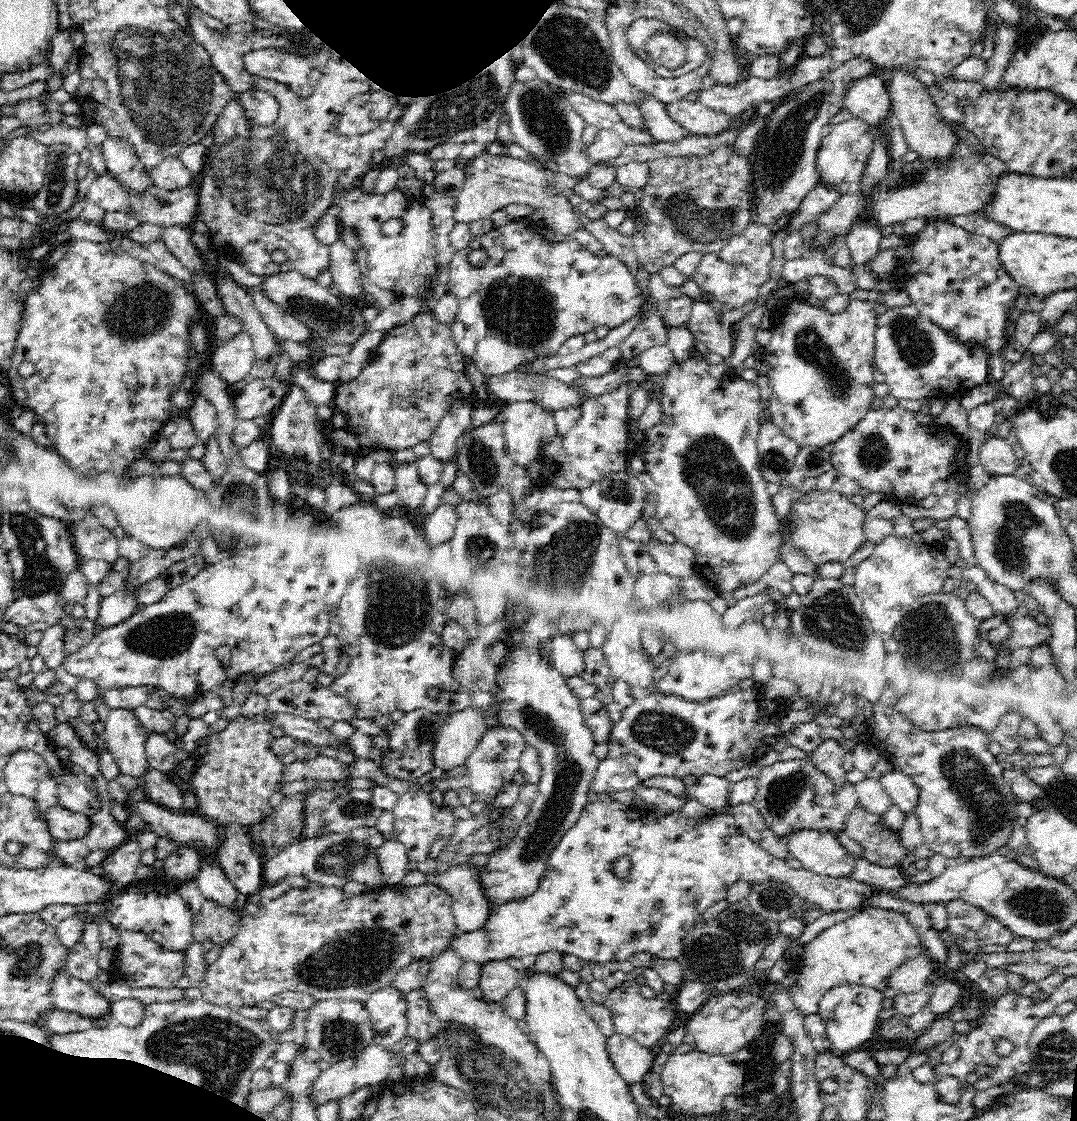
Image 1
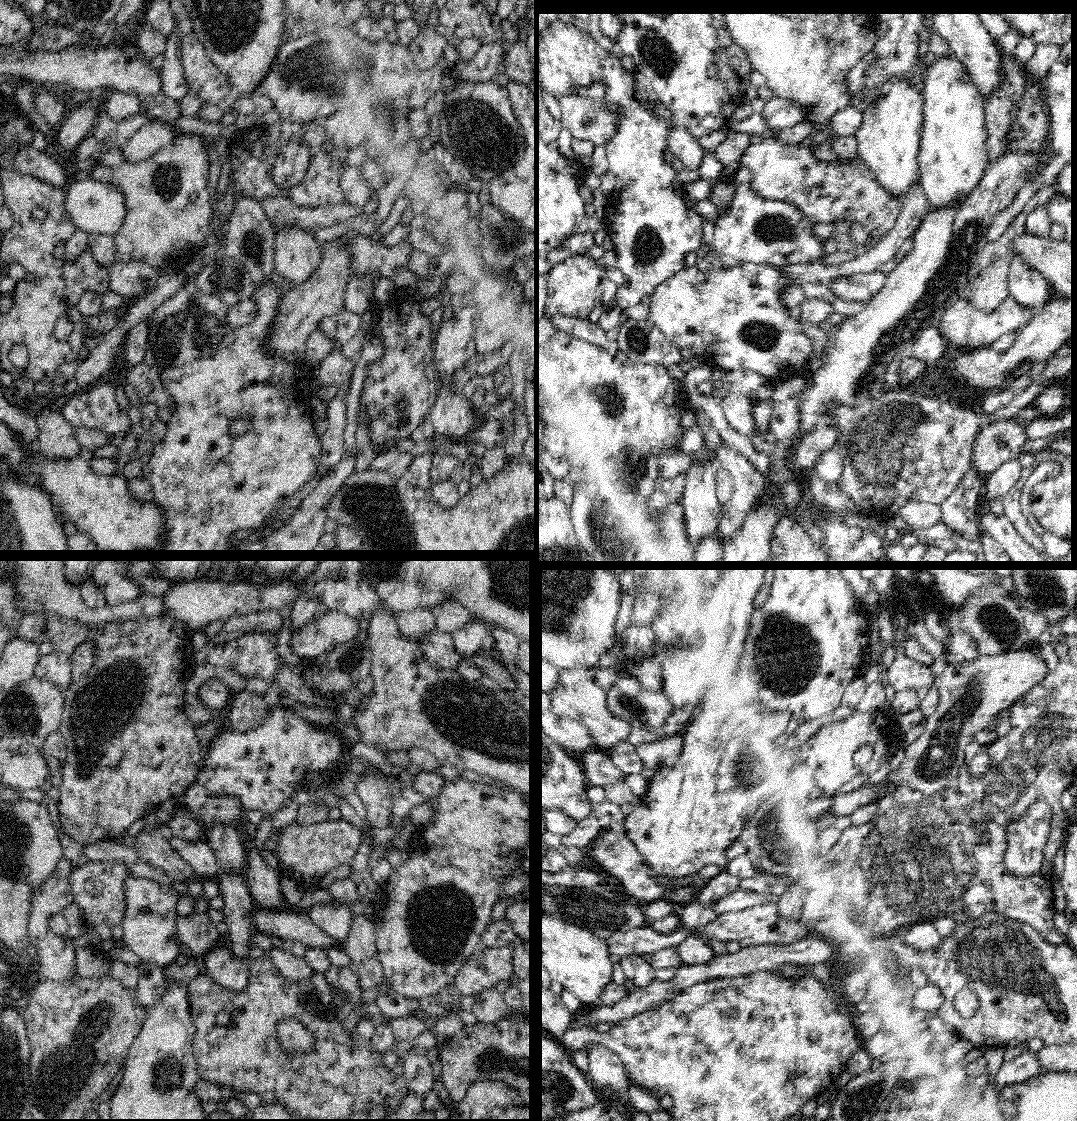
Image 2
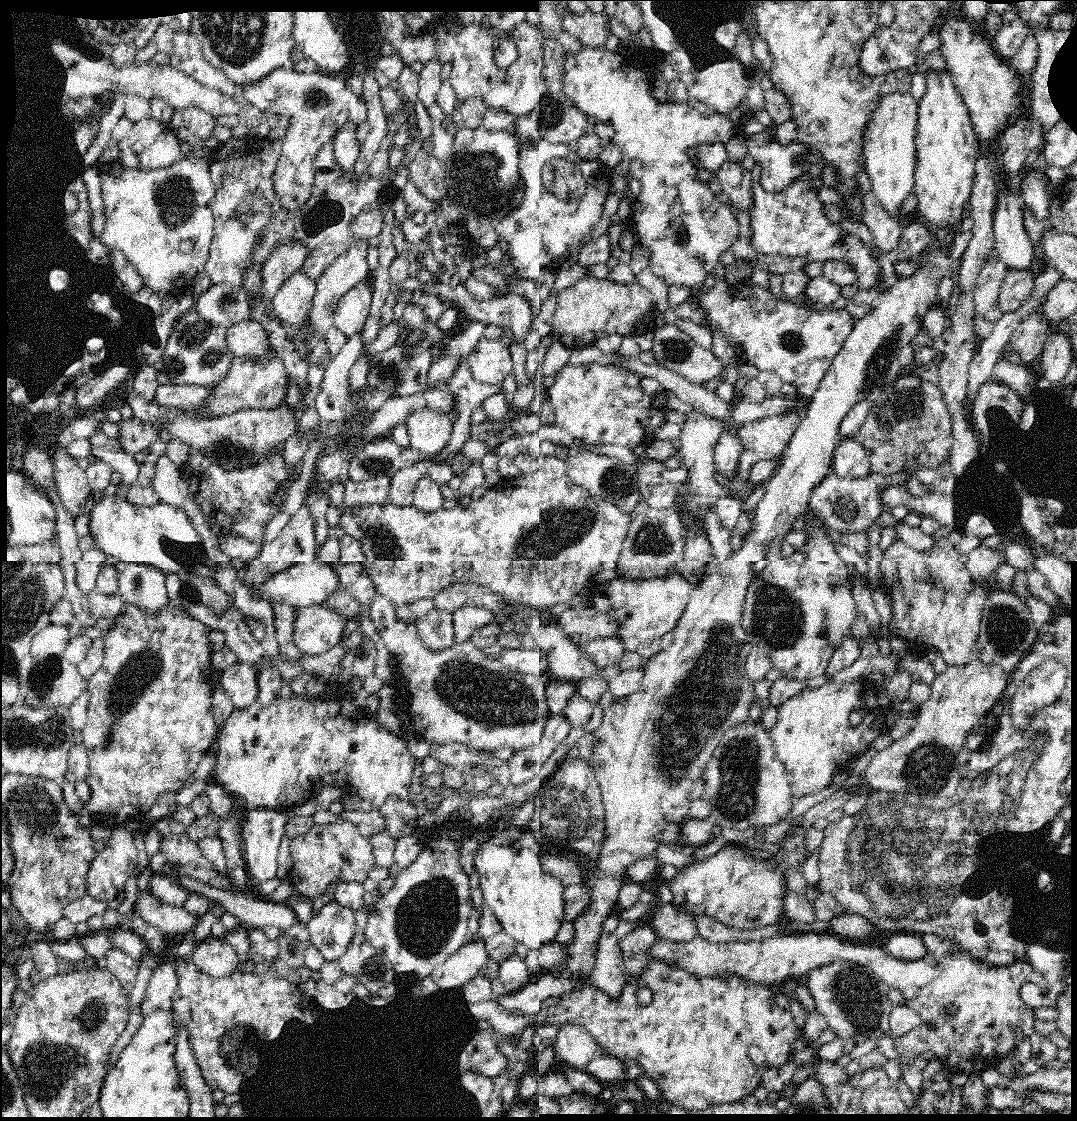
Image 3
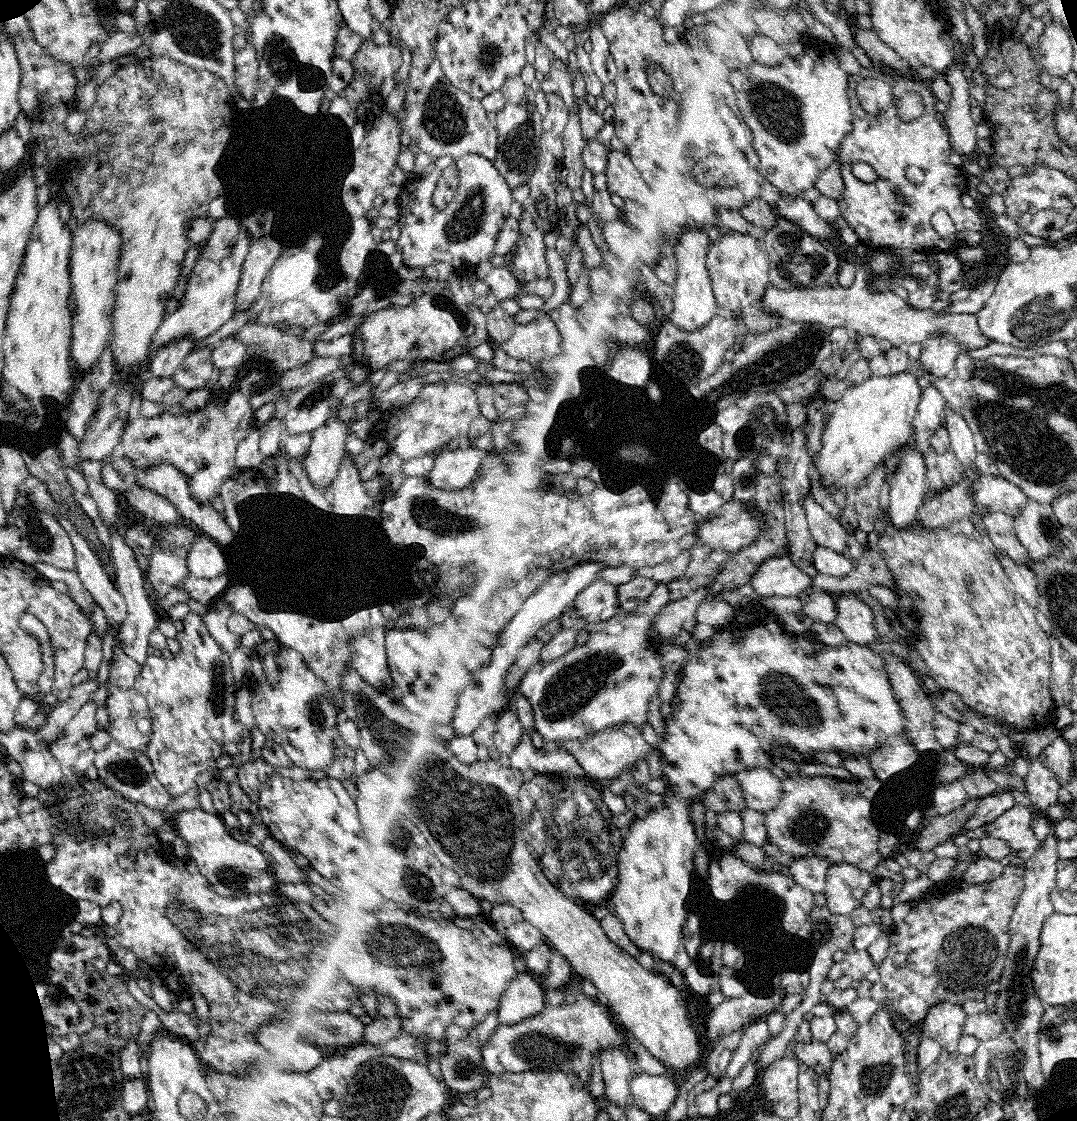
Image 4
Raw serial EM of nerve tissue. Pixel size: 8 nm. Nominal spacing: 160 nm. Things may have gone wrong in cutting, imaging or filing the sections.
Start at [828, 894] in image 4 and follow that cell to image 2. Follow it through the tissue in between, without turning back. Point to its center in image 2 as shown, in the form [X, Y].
[334, 918]

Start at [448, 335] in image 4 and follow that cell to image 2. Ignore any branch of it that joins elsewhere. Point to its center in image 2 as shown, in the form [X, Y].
[572, 289]

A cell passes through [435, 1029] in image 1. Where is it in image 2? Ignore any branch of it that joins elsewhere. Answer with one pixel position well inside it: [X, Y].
[66, 636]

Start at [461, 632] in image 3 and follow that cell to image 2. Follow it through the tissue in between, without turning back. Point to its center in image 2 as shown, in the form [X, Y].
[479, 636]

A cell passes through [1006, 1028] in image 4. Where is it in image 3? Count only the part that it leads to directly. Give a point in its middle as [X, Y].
[202, 1108]

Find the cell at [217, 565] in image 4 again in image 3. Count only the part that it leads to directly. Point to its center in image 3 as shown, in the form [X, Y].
[850, 460]

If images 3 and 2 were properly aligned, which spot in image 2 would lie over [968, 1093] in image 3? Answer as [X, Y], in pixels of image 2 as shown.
[1002, 1066]

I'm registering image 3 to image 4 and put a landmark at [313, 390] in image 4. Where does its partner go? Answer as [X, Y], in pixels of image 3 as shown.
[696, 347]

